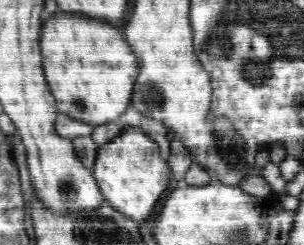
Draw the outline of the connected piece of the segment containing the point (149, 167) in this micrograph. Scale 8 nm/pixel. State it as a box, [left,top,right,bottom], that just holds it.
[92,125,173,222]

